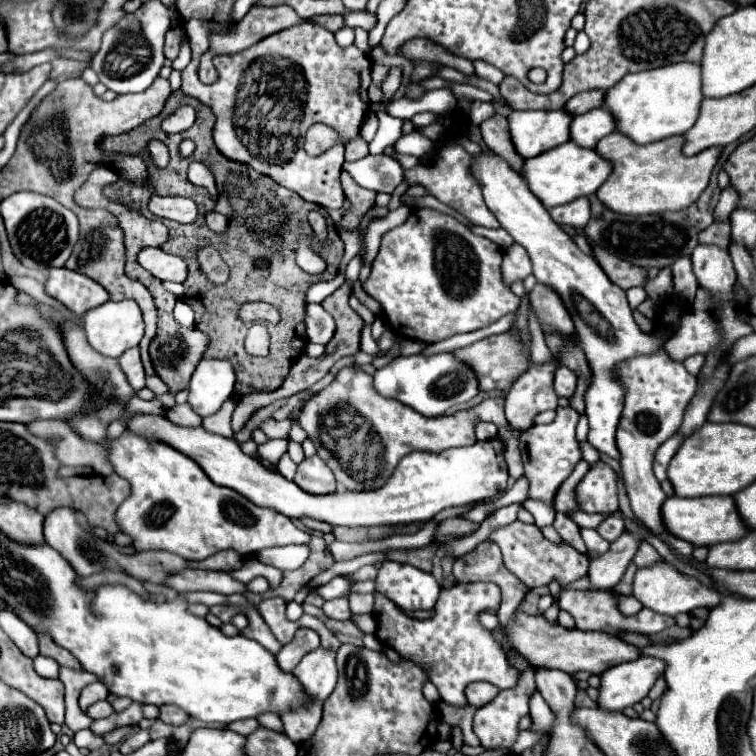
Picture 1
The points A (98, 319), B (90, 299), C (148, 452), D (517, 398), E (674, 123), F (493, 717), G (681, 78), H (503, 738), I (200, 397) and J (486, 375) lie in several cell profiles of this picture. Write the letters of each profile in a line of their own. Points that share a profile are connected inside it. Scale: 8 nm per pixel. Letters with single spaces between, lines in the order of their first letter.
A
B
C
D
E G
F H
I
J

